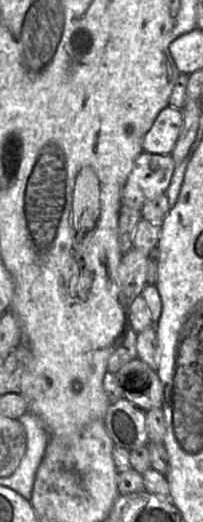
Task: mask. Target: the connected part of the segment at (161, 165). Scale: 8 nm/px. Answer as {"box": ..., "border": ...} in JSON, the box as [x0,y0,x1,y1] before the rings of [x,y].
{"box":[121,152,175,210],"border":[[[141,152],[121,193],[121,205],[141,210],[143,205],[168,188],[175,170],[170,154]]]}

